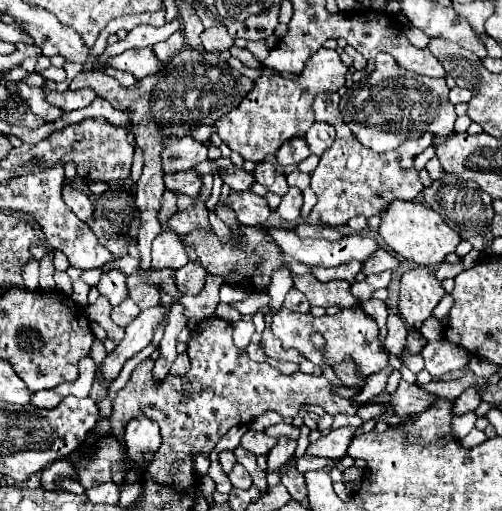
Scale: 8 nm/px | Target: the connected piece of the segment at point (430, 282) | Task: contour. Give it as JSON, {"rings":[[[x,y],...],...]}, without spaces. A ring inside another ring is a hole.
{"rings":[[[418,267],[404,273],[400,279],[402,317],[410,325],[426,321],[444,295],[446,291],[434,277],[434,271],[430,267]]]}

